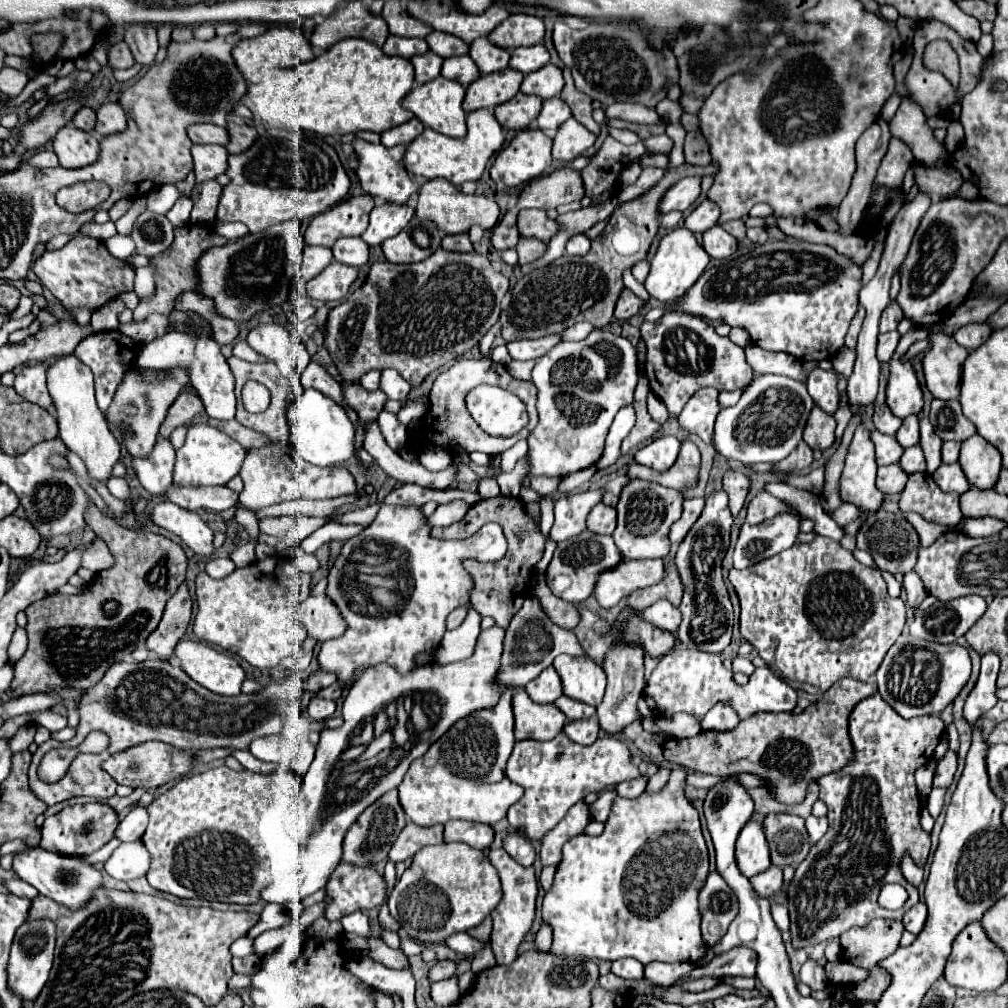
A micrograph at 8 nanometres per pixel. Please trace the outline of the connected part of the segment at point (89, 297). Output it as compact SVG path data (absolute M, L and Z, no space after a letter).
M78 232L68 244L58 250L44 250L34 260L32 270L68 312L76 308L88 308L92 312L96 308L102 308L110 298L130 292L136 276L130 262L114 258L102 240L86 236L82 232Z

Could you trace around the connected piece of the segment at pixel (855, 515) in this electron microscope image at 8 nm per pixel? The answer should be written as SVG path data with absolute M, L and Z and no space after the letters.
M850 502L842 504L842 506L832 514L832 518L834 518L840 526L846 526L846 524L850 524L850 522L862 518L862 516L866 516L866 512L864 512L862 508L858 508L858 506L850 504Z

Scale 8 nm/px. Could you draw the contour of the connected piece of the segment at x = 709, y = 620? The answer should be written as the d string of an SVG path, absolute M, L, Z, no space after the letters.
M712 492L706 498L706 506L702 516L682 540L676 552L676 568L684 586L684 598L680 604L682 622L678 628L678 638L688 642L688 648L704 650L704 652L722 652L732 638L732 624L734 624L734 610L730 602L728 588L722 578L722 560L730 546L730 526L734 518L728 510L726 492Z

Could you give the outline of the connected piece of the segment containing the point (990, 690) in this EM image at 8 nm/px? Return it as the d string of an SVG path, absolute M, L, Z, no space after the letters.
M988 652L982 656L980 678L978 678L974 690L970 692L970 696L966 698L966 704L964 704L964 720L968 724L978 722L978 718L998 702L998 696L996 696L998 666L1000 666L1000 660L996 654Z

